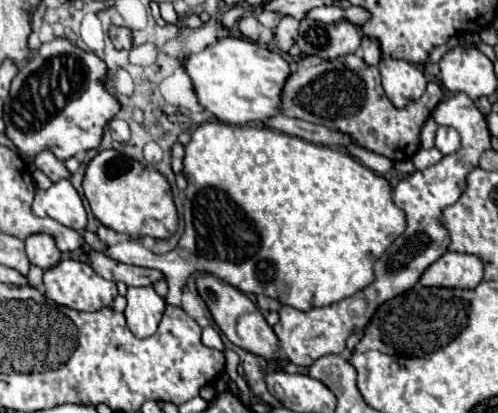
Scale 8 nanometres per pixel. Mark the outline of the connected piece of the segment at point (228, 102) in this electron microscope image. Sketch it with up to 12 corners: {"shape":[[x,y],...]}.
{"shape":[[219,38],[183,68],[225,124],[277,114],[277,52]]}

